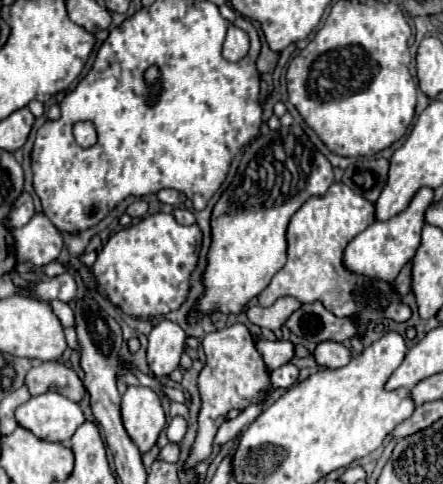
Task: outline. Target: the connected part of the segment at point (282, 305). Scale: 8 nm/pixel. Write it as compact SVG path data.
M283 296L279 298L275 304L263 308L263 306L253 306L253 308L247 308L247 318L251 324L257 324L261 328L271 328L277 338L281 336L281 324L285 324L285 320L295 312L299 310L301 302L297 298L291 298L291 296Z

